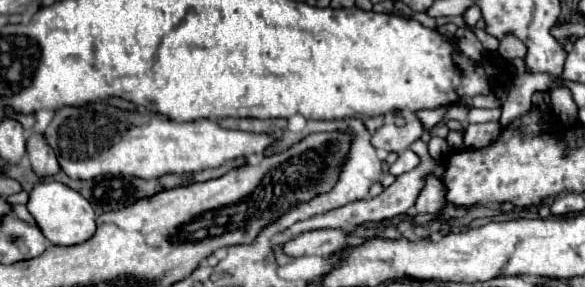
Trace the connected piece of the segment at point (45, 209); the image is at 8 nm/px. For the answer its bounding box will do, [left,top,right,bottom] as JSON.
[26,182,96,246]

